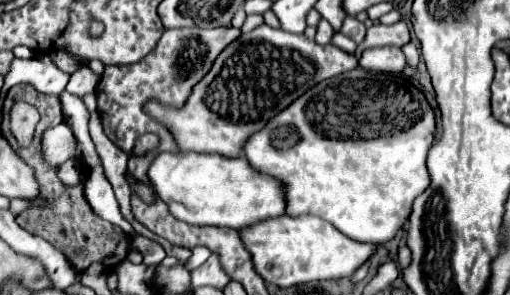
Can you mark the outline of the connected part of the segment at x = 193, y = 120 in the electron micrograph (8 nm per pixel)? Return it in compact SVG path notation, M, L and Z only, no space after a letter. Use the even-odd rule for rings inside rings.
M263 23L261 27L249 33L243 33L227 49L223 49L223 53L215 59L211 71L193 87L193 93L187 99L183 109L169 109L161 103L149 101L145 111L171 129L171 133L175 135L183 151L217 153L223 157L241 157L243 143L247 143L251 135L261 131L267 125L267 121L273 119L279 111L289 107L291 101L295 101L299 95L309 91L315 83L323 79L331 79L345 71L351 71L355 67L357 67L357 57L341 51L335 45L317 45L315 41L309 41L305 35L293 35L293 33L287 33L283 29L273 29Z

